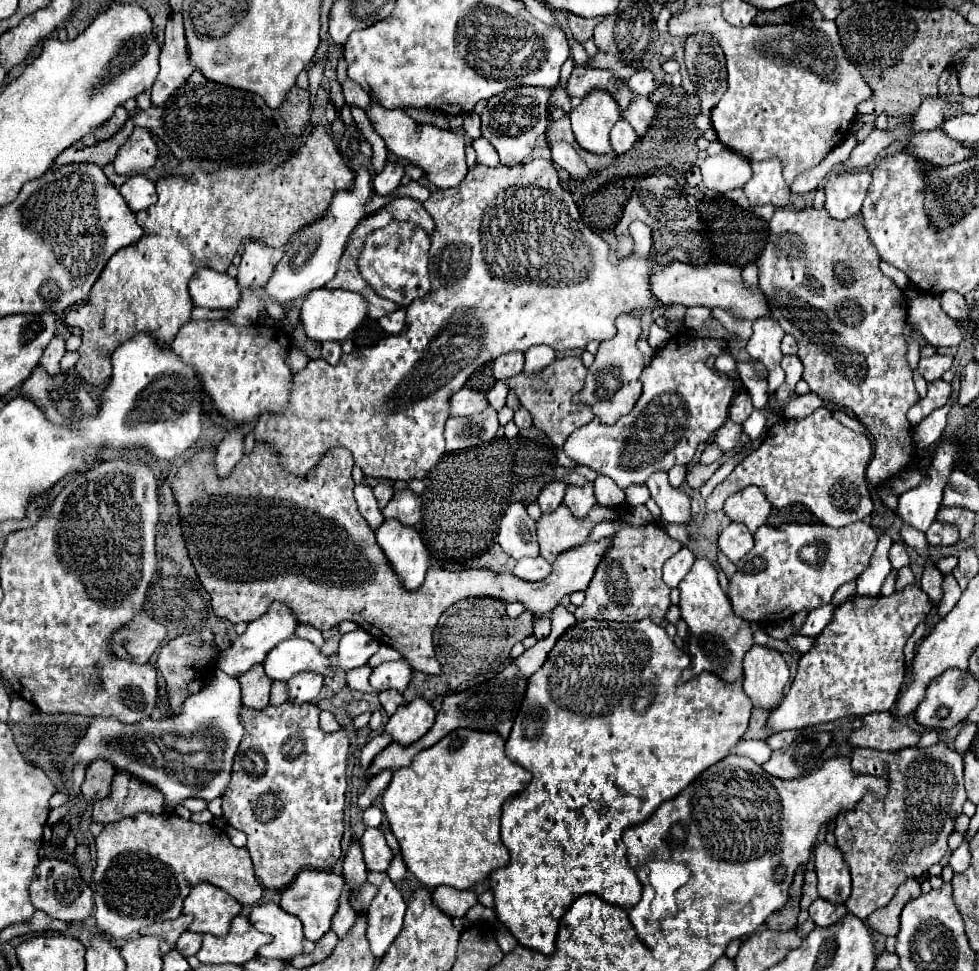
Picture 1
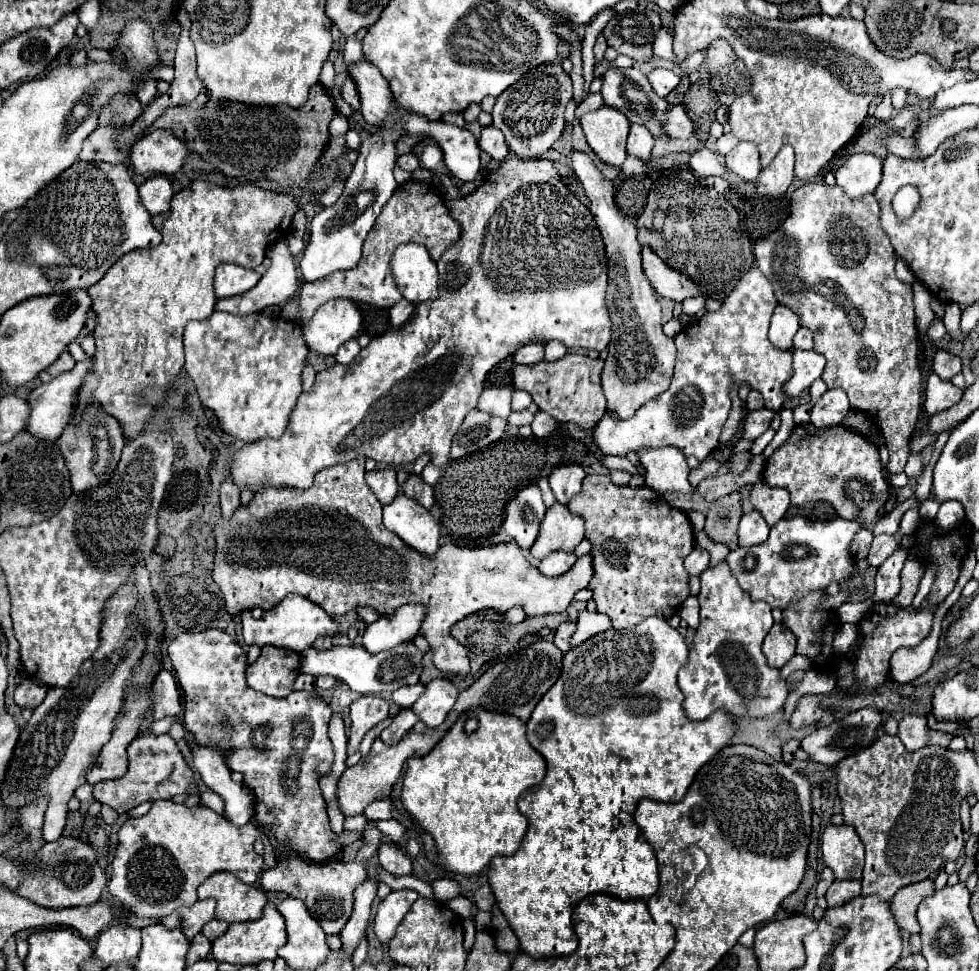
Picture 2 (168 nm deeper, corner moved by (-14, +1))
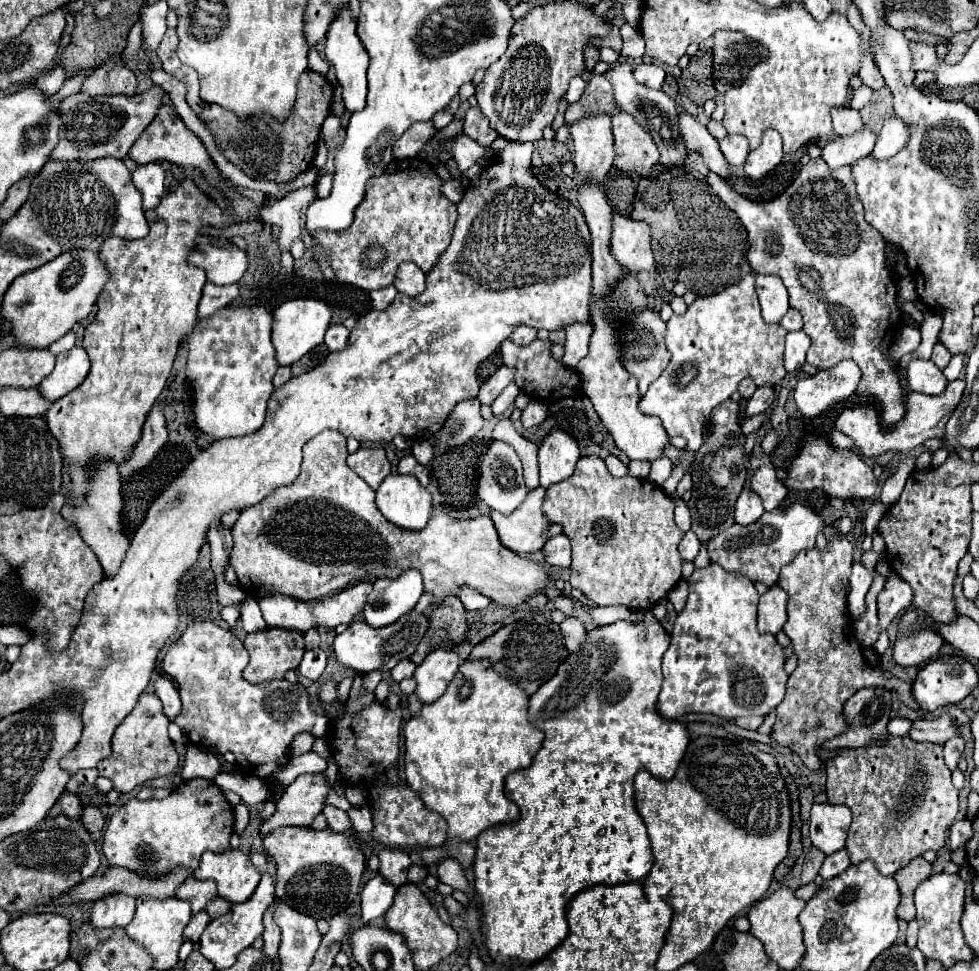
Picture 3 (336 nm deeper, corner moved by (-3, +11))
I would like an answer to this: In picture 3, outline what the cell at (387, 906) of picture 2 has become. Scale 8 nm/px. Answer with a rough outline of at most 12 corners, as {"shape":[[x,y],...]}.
{"shape":[[381,874],[361,892],[363,922],[381,918],[397,888]]}

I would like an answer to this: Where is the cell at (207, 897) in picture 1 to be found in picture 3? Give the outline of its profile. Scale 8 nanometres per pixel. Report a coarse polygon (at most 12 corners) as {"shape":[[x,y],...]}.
{"shape":[[241,850],[205,852],[193,876],[217,896],[247,902],[261,878]]}

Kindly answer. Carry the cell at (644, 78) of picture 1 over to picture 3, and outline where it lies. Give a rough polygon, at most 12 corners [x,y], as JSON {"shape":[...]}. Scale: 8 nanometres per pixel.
{"shape":[[657,64],[635,66],[635,80],[661,88],[665,70]]}

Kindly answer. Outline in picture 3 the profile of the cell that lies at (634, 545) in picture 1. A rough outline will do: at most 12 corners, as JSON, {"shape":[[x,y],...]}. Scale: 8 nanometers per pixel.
{"shape":[[599,456],[547,488],[571,586],[651,610],[681,580],[675,502]]}

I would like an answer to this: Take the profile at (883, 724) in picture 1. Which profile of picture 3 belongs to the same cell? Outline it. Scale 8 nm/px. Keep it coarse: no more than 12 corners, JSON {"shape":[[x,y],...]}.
{"shape":[[949,714],[915,720],[909,730],[915,742],[945,744],[959,728]]}

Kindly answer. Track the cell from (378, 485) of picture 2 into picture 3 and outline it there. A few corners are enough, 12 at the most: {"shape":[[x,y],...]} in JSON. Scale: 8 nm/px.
{"shape":[[359,448],[347,466],[377,490],[391,472],[383,448]]}

